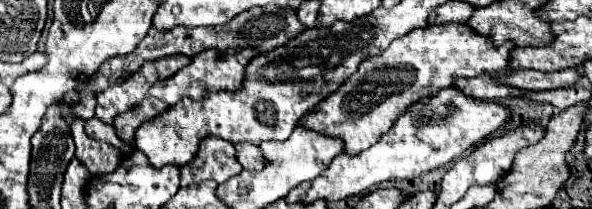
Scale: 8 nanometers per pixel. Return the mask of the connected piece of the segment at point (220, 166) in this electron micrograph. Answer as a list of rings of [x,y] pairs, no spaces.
[[[208,136],[208,140],[200,144],[200,150],[192,162],[180,166],[180,186],[186,188],[204,180],[216,180],[222,184],[240,172],[242,168],[236,160],[234,146],[226,140],[220,140],[218,136]]]

